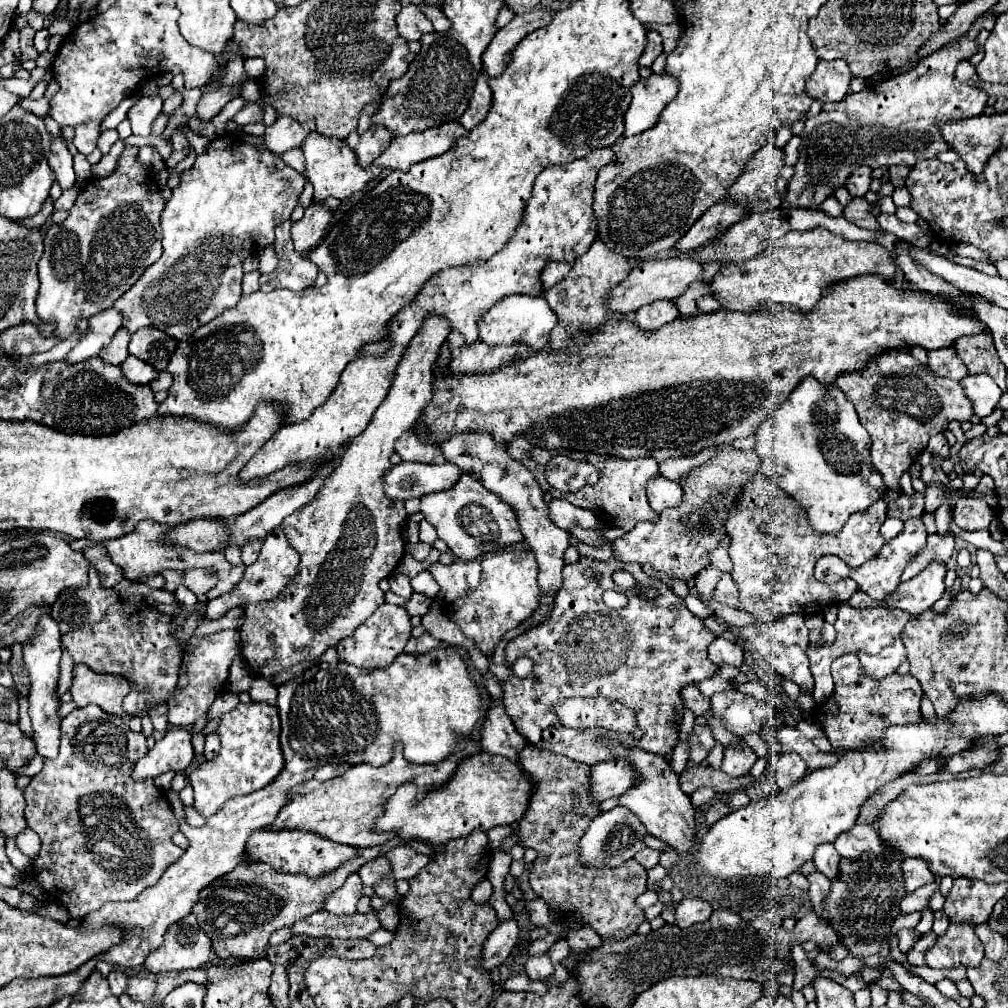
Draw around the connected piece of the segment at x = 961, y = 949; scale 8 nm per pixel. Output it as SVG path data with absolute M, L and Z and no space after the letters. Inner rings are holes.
M953 923L945 935L937 937L935 945L927 949L925 963L933 969L947 969L947 967L977 967L983 959L981 939L977 939L973 925L969 923Z

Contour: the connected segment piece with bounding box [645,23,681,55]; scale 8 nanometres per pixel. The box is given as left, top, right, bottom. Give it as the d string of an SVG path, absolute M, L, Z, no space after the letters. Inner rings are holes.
M645 23L647 29L655 29L663 35L663 43L665 43L665 53L669 55L675 47L677 47L677 41L679 41L679 35L681 35L681 25L679 23L671 23L671 25L659 25L659 23Z

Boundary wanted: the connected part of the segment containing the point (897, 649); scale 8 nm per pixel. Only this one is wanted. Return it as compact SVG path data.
M897 637L893 641L893 645L885 647L881 653L867 655L867 653L859 651L857 657L859 657L861 671L865 675L869 675L871 679L883 679L883 677L895 673L899 669L899 665L905 661L905 647L903 647L901 639Z

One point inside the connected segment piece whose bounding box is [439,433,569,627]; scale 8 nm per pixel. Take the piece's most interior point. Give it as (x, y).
(476, 453)

